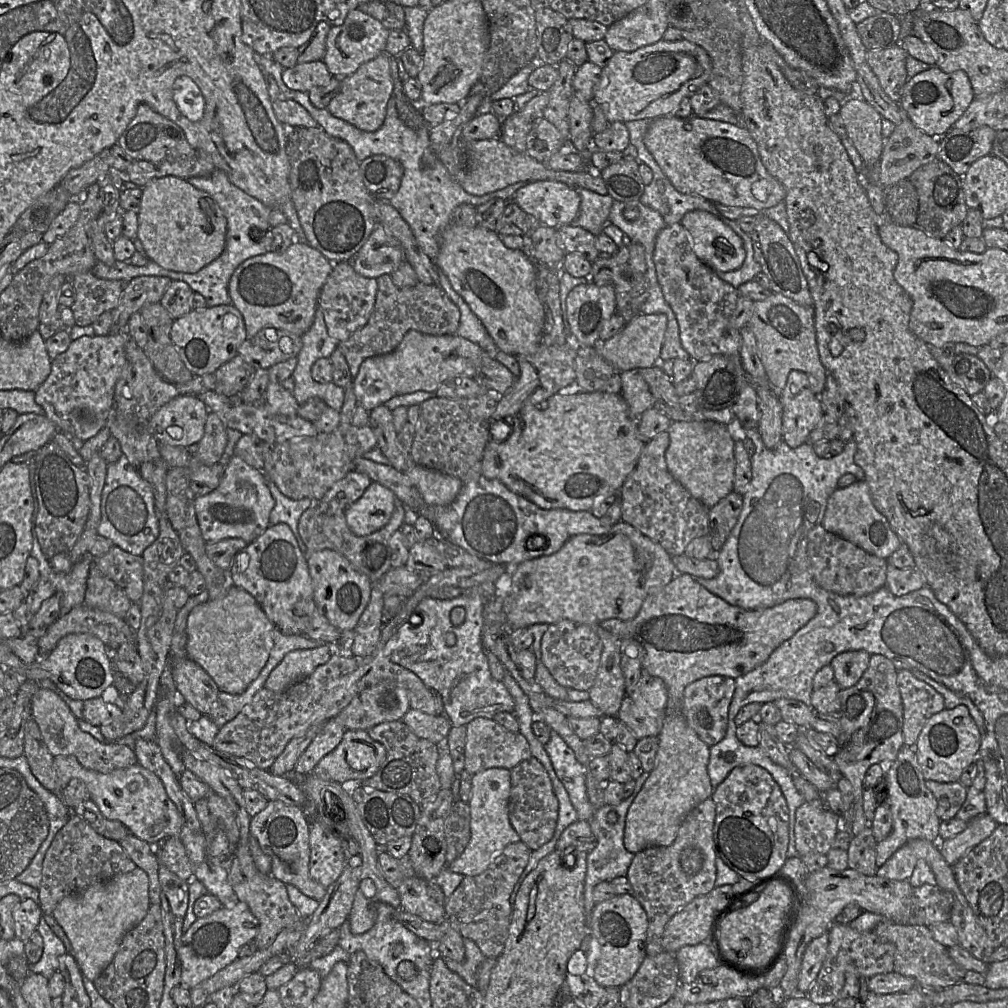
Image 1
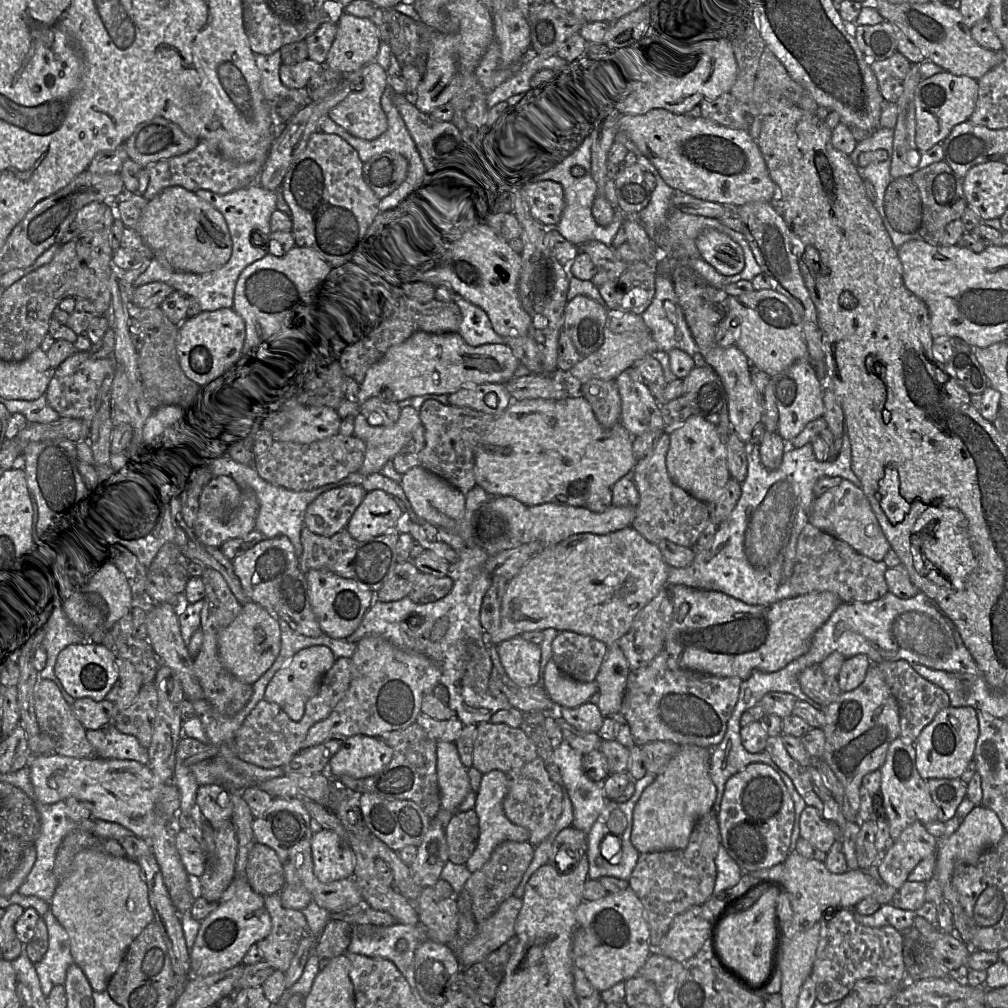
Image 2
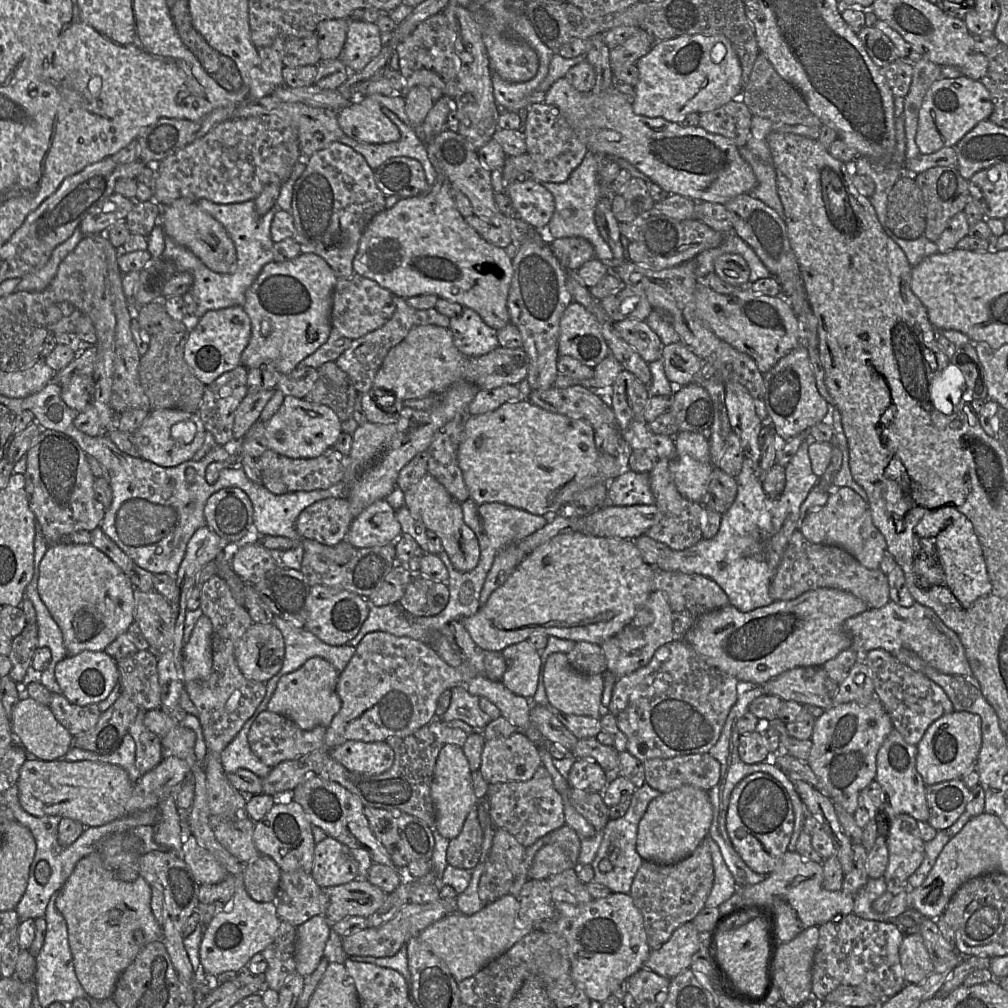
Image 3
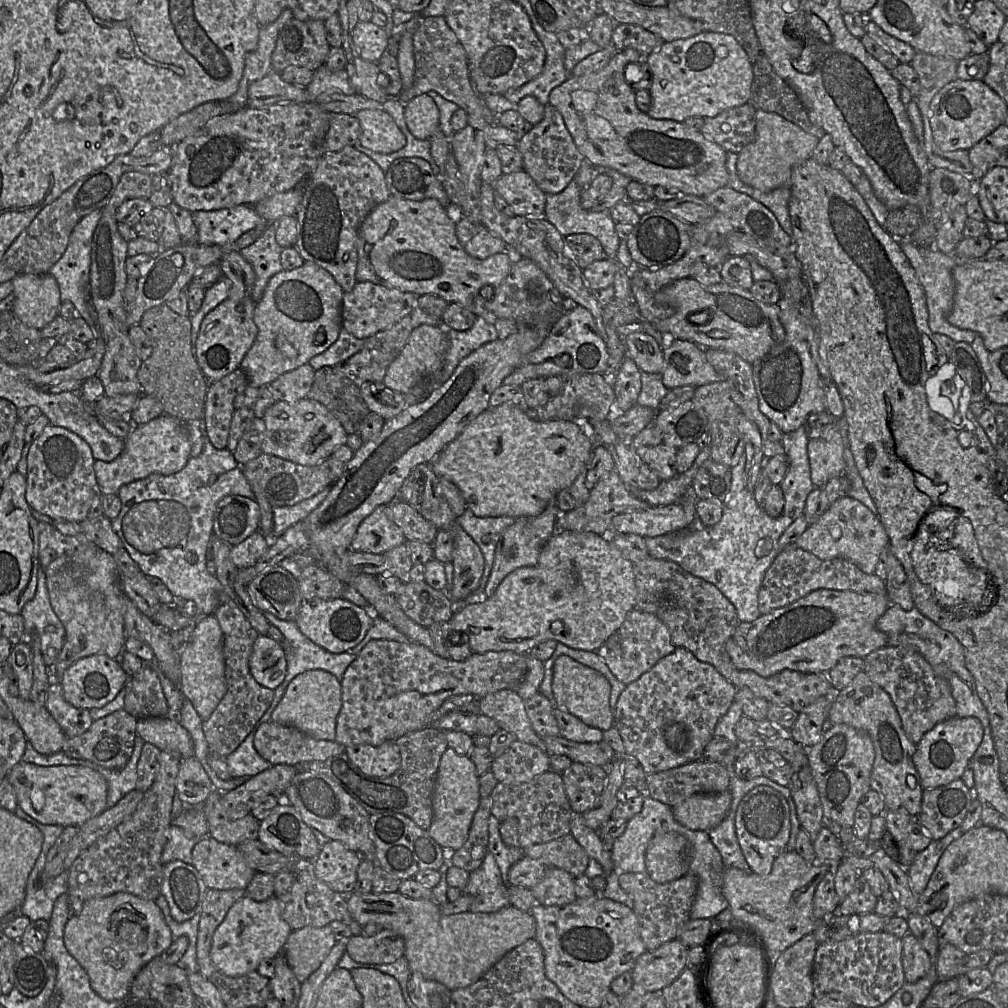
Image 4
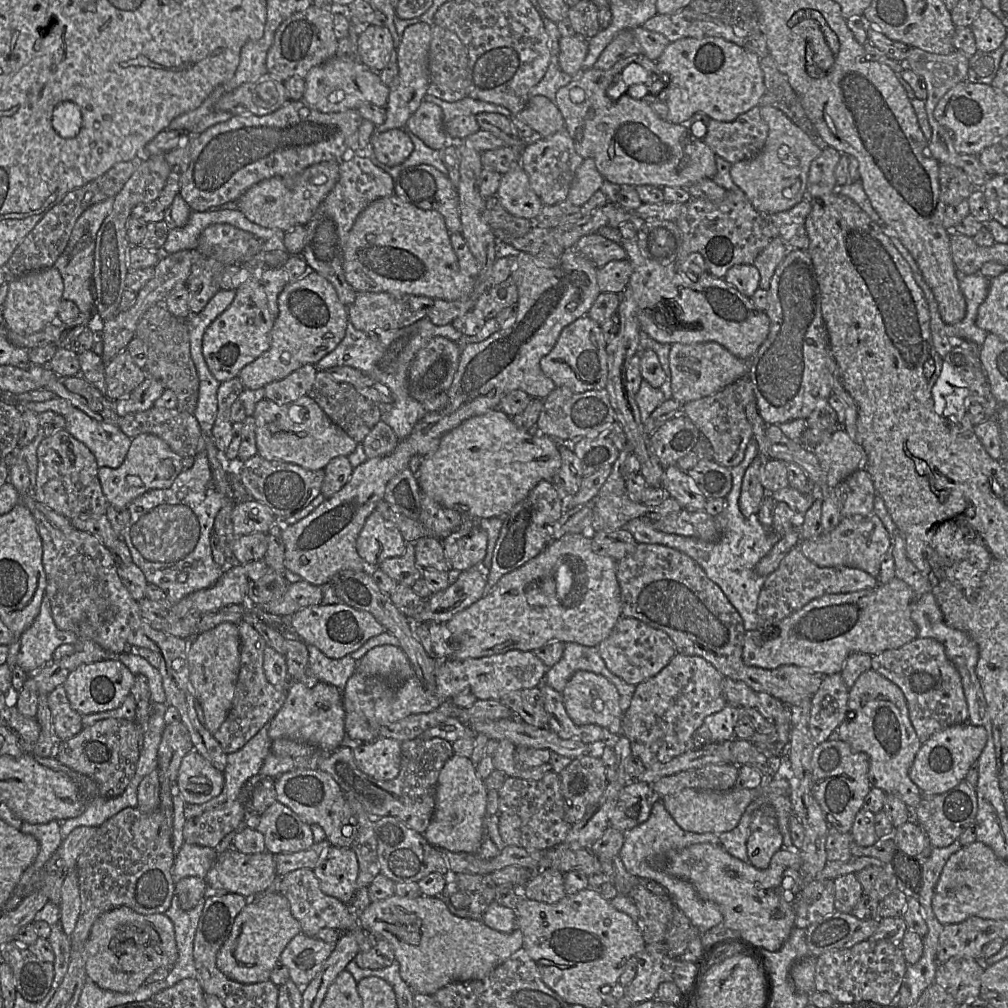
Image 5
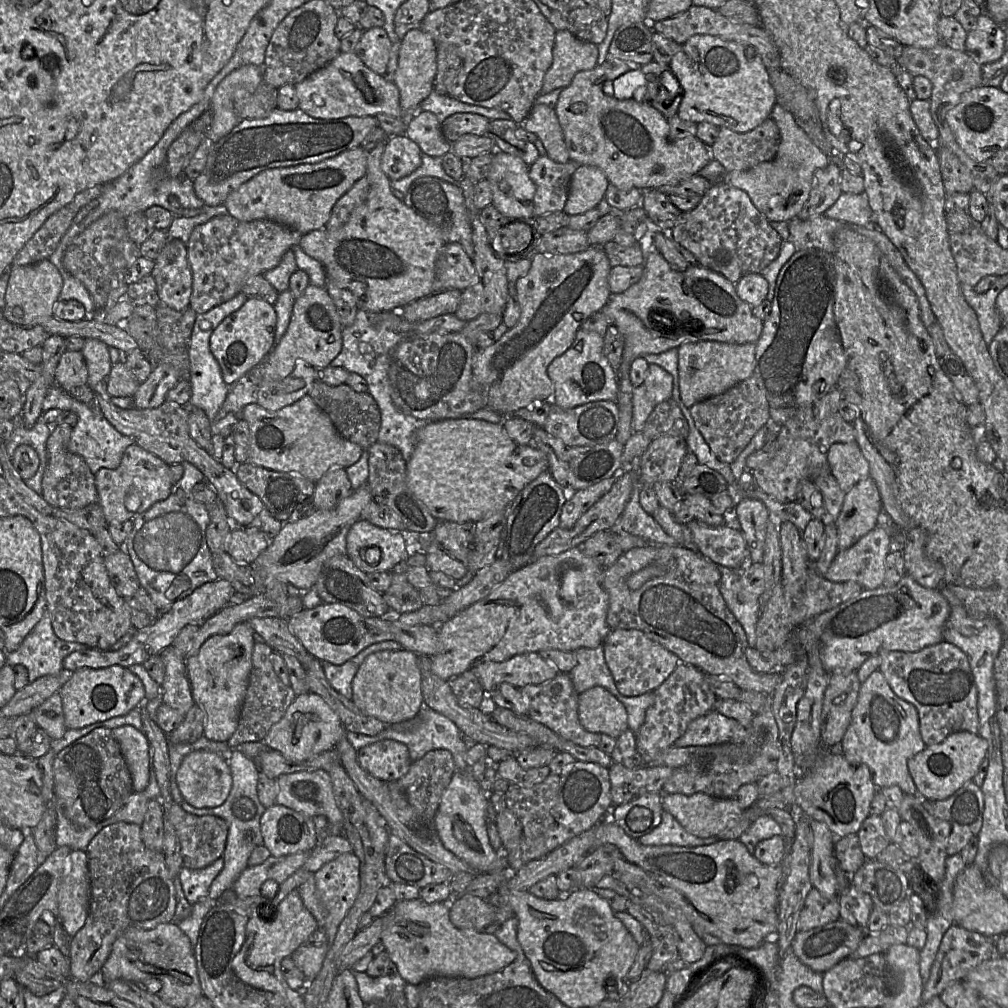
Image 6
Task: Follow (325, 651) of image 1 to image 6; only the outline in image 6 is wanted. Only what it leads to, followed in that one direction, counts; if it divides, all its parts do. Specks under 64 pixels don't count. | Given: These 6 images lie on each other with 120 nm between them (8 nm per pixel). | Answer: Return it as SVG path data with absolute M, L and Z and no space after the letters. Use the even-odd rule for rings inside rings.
M318 694L297 695L285 715L275 723L264 738L264 743L292 761L305 761L336 746L347 732L339 715Z

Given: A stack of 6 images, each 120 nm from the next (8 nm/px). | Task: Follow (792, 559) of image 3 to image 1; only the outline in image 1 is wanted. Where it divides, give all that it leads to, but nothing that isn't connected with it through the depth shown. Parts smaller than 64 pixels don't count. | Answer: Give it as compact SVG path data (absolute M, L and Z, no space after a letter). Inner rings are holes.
M821 525L809 531L807 553L810 560L810 572L814 581L827 591L844 596L863 596L886 586L887 559L865 552L848 540L826 531Z

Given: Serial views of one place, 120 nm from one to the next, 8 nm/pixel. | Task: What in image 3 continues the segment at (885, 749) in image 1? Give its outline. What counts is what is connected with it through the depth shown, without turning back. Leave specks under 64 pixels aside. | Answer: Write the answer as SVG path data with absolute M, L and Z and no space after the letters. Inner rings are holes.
M876 696L867 704L848 702L824 710L815 720L808 758L819 780L817 790L854 815L860 792L875 780L878 751L893 729L889 715Z

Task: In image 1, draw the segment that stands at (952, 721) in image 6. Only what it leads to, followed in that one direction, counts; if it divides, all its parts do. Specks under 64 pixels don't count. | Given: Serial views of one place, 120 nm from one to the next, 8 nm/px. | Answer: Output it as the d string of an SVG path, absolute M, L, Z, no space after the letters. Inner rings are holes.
M906 669L898 670L897 683L903 702L903 742L914 746L927 721L945 709L944 697Z

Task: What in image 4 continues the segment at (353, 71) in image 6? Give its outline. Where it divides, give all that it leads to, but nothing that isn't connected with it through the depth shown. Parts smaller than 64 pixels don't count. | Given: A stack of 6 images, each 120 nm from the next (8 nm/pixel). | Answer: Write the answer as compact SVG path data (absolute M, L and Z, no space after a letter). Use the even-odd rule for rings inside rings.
M325 65L314 72L313 79L306 89L309 102L315 101L321 94L356 94L346 69L331 71Z

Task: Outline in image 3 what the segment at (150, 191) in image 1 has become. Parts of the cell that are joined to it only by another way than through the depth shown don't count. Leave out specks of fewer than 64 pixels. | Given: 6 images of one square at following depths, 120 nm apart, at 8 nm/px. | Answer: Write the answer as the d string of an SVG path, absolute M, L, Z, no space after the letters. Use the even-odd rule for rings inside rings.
M178 198L162 206L159 224L166 237L190 250L209 269L218 273L234 273L237 269L237 251L233 240L224 226L209 213L204 211L198 201Z

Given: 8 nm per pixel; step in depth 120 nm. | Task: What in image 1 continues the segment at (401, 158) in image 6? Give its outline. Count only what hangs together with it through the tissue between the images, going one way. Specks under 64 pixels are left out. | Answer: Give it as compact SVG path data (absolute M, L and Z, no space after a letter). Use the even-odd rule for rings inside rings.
M383 52L361 65L352 75L341 78L339 93L331 100L328 111L336 118L356 128L374 132L378 130L386 116L386 107L393 95L393 81L390 74L390 56Z

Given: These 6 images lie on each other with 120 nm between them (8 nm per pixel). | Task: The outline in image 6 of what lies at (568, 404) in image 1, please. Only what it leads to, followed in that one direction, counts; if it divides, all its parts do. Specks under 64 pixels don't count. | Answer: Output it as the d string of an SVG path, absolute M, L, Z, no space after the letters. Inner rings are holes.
M451 418L428 422L416 433L406 480L437 520L475 523L505 510L528 483L546 470L546 455L538 448L516 444L501 423Z

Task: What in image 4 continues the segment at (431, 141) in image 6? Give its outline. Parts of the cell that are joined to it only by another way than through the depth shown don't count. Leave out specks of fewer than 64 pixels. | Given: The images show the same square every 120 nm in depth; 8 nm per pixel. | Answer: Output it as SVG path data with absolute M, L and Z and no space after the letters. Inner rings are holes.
M428 94L415 97L404 106L404 117L411 134L419 140L429 140L439 129L439 110Z

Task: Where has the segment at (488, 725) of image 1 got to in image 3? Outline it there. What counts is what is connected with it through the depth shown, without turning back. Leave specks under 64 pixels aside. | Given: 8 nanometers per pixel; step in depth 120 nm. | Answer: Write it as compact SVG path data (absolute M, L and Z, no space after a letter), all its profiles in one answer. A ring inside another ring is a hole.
M516 731L509 737L485 741L478 771L489 784L525 782L541 765L538 747Z

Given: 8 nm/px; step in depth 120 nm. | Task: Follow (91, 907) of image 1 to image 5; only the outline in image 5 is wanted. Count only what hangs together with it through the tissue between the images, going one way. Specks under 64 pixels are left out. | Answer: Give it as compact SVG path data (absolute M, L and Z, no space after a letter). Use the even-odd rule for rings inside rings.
M127 906L102 914L86 943L87 976L102 990L132 993L157 969L172 969L178 960L173 923L165 914L143 915Z

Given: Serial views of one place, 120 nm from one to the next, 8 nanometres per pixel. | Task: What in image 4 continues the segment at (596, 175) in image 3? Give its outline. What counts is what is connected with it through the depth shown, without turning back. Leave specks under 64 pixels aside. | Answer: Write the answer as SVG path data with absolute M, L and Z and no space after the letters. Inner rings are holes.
M573 179L562 192L547 194L545 218L557 228L563 237L580 233L593 235L602 244L607 259L616 260L621 240L616 232L616 222L610 215L610 210L595 212L583 209L581 206L581 193L583 189L576 179Z

